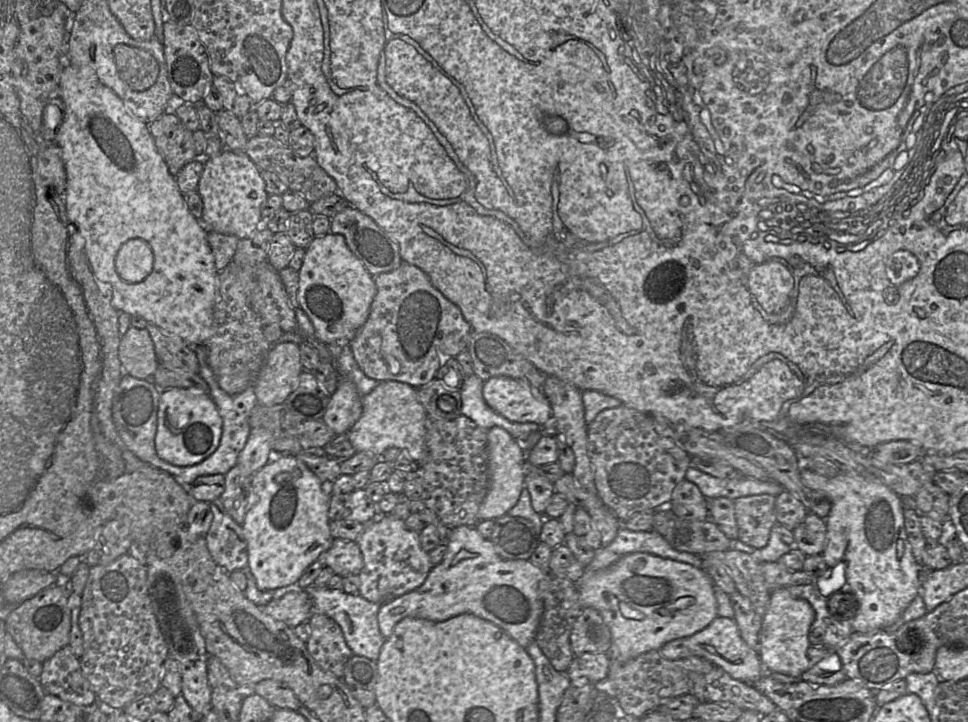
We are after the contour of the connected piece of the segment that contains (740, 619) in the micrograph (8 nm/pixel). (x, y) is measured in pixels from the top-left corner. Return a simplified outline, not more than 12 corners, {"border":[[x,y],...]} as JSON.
{"border":[[739,591],[729,595],[742,639],[758,651],[762,617]]}

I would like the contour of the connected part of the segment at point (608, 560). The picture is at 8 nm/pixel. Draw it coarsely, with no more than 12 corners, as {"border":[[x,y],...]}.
{"border":[[622,526],[595,551],[580,580],[635,552],[703,569],[699,555],[675,550],[658,532]]}

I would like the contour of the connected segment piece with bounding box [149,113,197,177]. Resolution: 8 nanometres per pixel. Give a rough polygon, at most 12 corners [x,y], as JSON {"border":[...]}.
{"border":[[175,114],[149,130],[174,177],[196,160],[193,132]]}

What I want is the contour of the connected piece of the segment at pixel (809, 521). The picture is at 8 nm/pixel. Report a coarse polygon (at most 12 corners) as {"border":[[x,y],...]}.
{"border":[[808,513],[793,530],[806,556],[822,554],[827,526]]}

